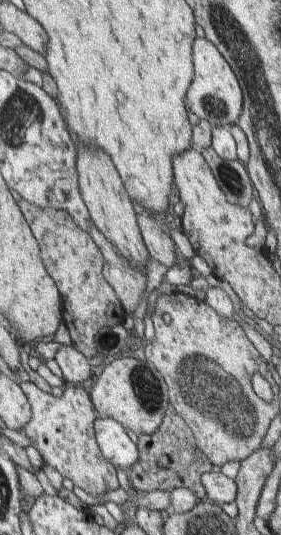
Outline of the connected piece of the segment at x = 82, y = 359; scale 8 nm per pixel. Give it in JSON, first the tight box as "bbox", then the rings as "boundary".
{"bbox":[54,345,93,386],"boundary":[[[63,345],[54,359],[64,374],[65,384],[84,386],[92,381],[93,367],[89,365],[88,358],[81,351],[77,351],[74,346]]]}

